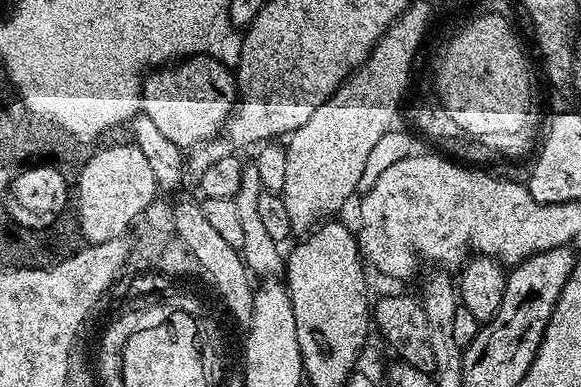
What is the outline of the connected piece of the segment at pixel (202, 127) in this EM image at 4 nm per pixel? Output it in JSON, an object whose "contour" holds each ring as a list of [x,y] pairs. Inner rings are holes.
{"contour":[[[207,54],[187,56],[173,68],[155,69],[142,80],[141,113],[155,122],[165,139],[183,148],[193,148],[218,137],[235,105],[236,78],[231,67]]]}

